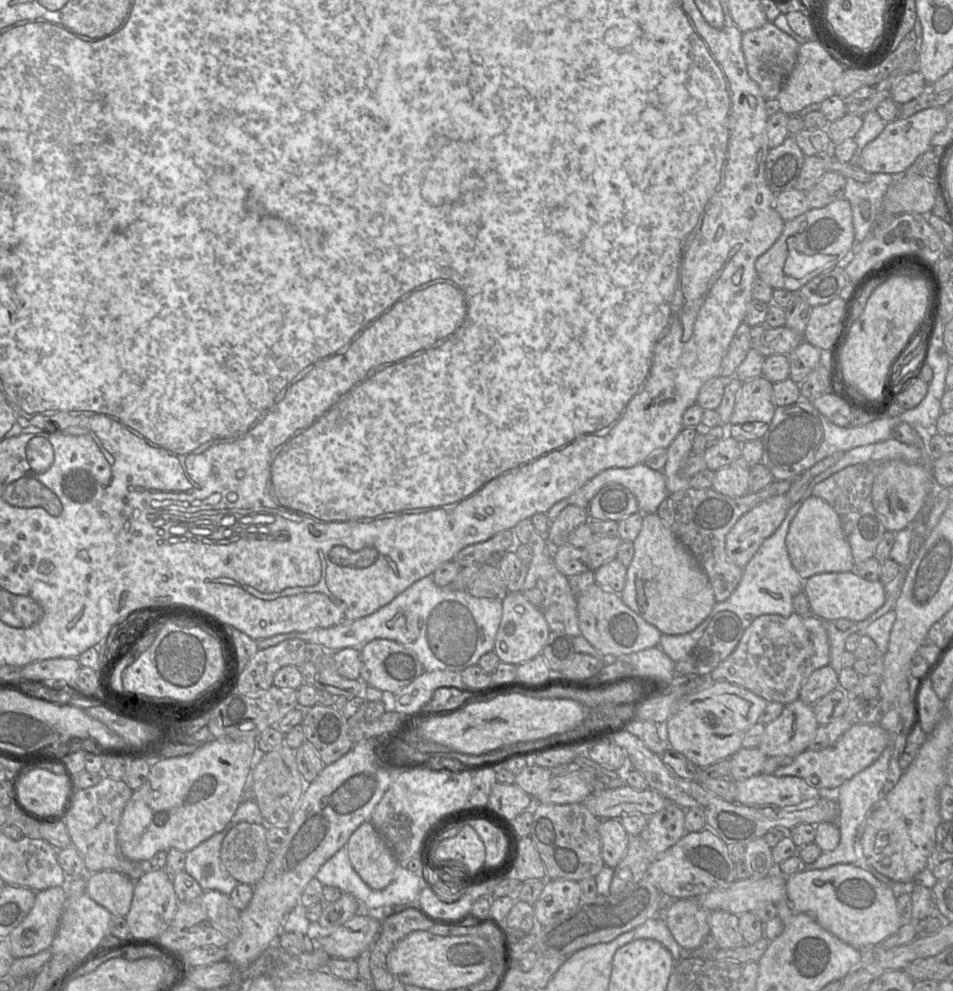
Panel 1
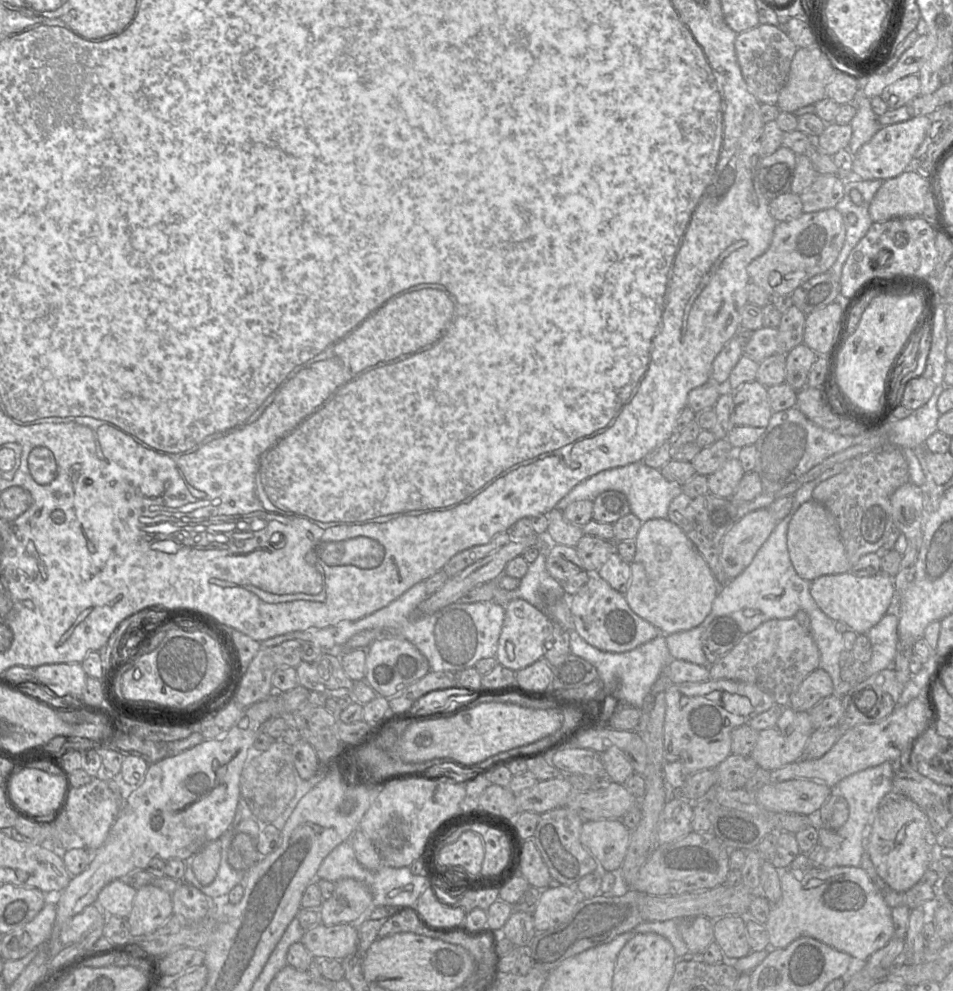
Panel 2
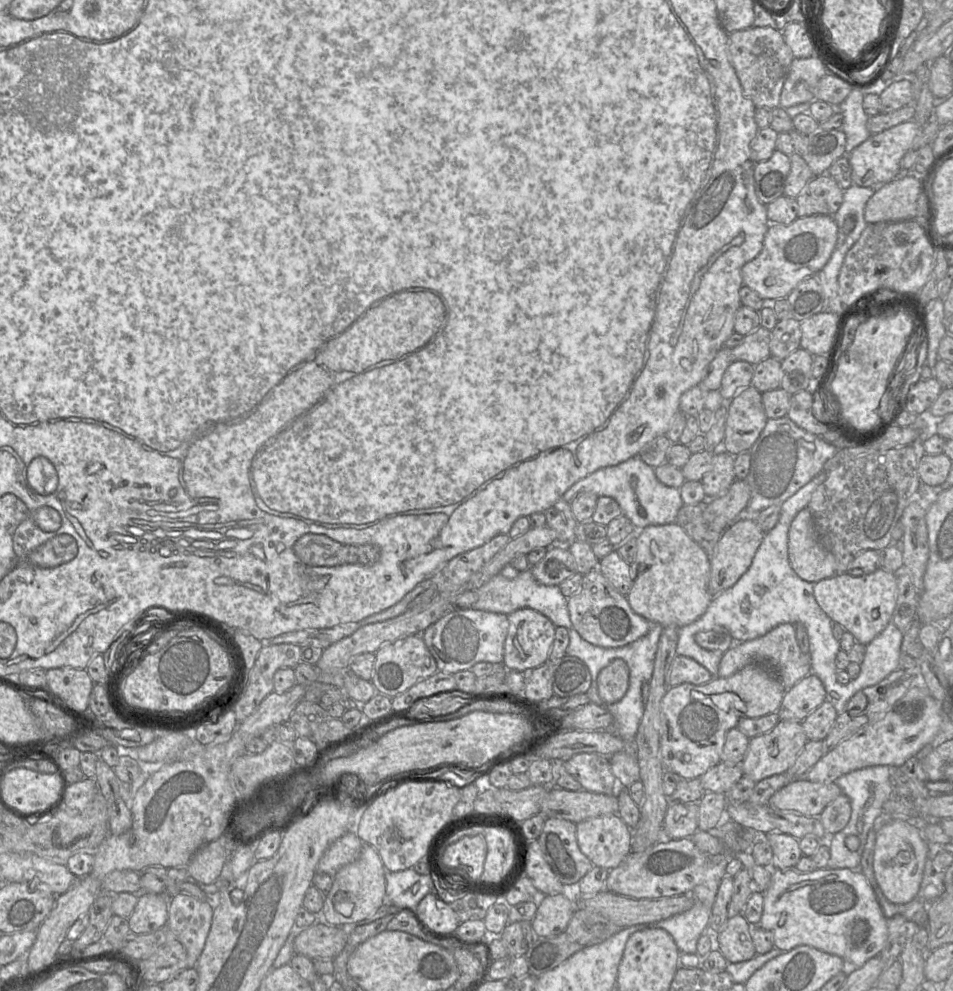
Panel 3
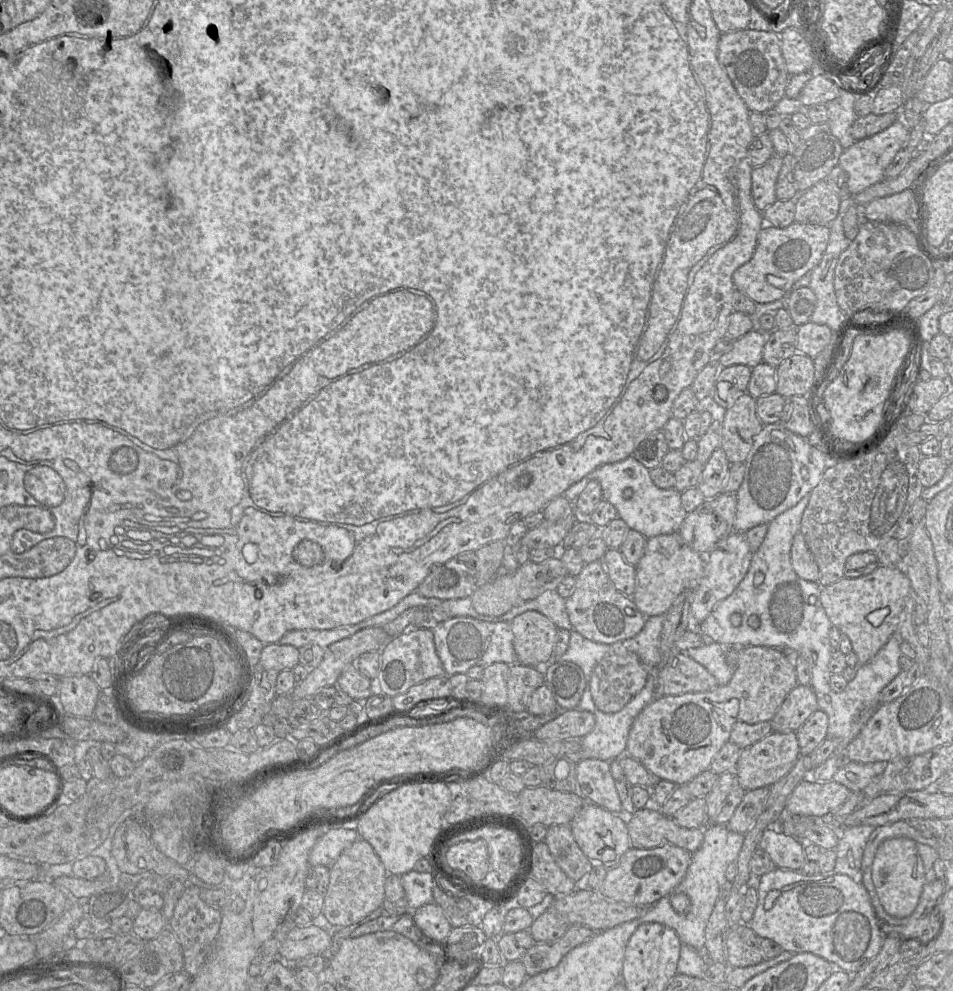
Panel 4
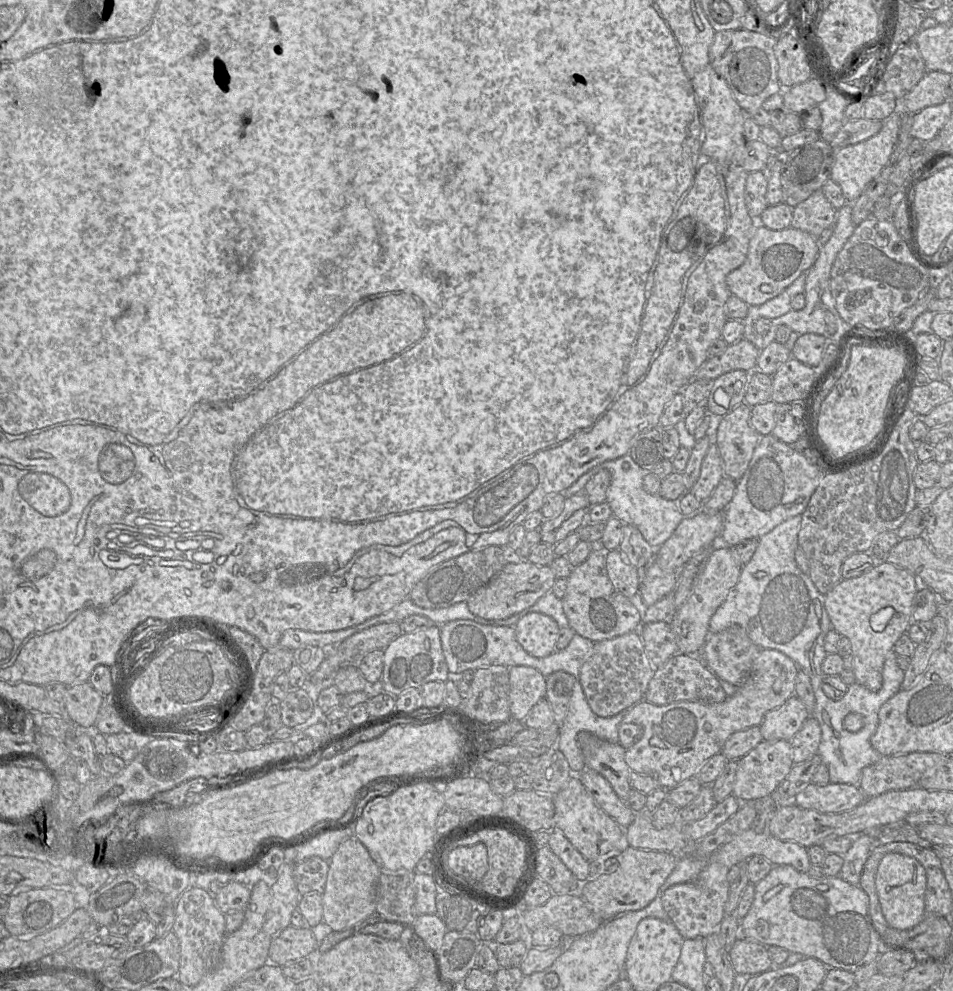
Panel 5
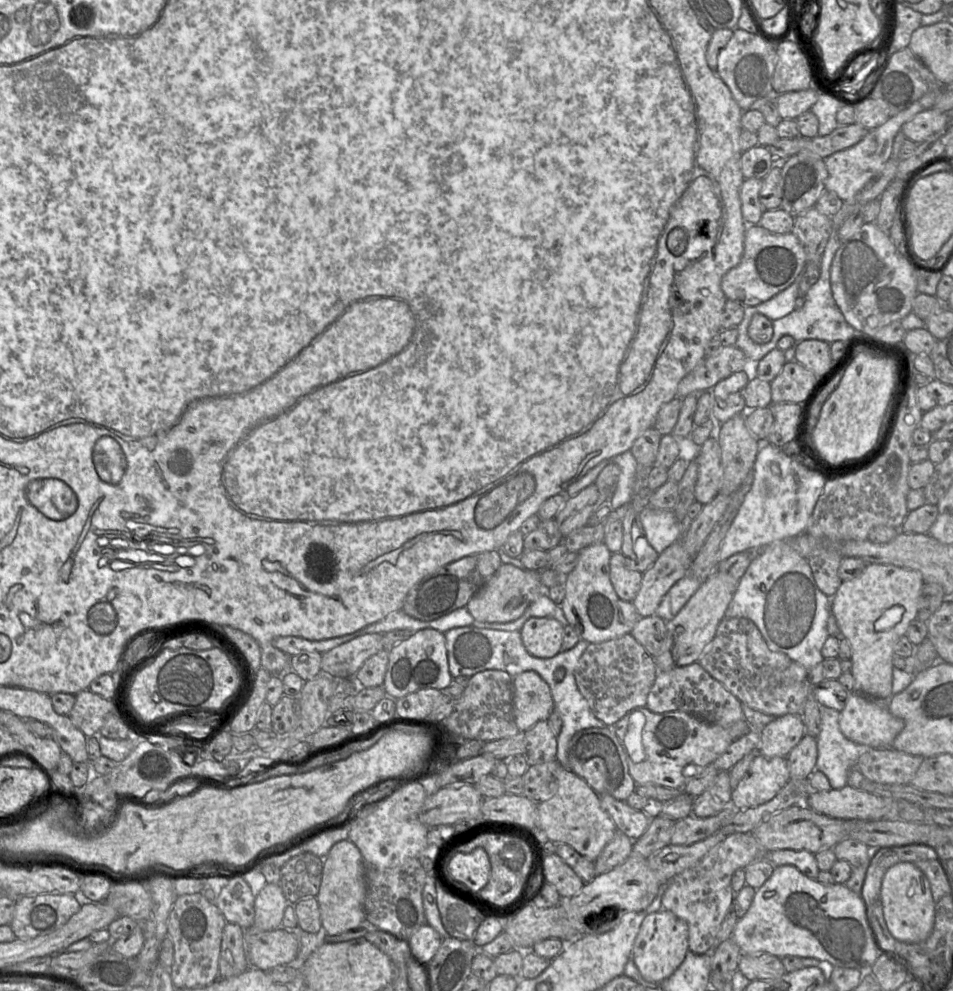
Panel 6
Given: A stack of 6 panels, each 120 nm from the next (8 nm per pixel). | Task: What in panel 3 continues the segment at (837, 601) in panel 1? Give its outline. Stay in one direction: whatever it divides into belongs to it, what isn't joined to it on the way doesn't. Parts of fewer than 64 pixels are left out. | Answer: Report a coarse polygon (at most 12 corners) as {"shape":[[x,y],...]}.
{"shape":[[840,573],[813,595],[867,646],[892,621],[897,577]]}

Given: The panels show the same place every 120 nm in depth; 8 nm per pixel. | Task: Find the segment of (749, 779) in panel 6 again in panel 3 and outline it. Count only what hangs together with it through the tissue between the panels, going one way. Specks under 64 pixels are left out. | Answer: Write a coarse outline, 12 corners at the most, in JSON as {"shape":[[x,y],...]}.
{"shape":[[780,720],[750,738],[743,776],[786,772],[808,741],[801,722]]}

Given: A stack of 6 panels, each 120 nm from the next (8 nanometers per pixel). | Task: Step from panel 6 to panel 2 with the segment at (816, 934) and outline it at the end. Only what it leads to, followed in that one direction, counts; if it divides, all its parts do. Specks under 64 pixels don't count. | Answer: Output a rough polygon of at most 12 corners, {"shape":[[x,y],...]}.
{"shape":[[860,866],[779,871],[771,949],[810,937],[866,961],[894,938]]}

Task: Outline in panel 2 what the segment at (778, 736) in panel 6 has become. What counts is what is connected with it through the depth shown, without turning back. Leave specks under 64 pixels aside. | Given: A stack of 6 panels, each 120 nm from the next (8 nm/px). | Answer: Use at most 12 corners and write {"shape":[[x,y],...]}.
{"shape":[[822,668],[811,672],[790,696],[789,707],[809,711],[833,694]]}

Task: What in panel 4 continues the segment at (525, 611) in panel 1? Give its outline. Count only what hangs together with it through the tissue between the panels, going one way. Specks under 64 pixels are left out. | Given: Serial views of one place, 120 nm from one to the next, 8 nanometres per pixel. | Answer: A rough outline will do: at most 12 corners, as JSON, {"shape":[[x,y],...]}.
{"shape":[[538,611],[510,623],[517,662],[553,659],[558,628]]}

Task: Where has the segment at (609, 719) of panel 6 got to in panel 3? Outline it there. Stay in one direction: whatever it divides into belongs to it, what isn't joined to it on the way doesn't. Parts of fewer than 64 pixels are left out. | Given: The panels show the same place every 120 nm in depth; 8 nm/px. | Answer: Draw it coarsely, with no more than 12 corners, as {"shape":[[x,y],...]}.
{"shape":[[614,659],[597,677],[606,704],[627,692],[629,668]]}

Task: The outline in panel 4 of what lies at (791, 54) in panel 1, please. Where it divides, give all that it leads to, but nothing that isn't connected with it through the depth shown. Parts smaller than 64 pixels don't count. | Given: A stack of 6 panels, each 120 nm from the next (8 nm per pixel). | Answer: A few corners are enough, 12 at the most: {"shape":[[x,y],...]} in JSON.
{"shape":[[721,33],[718,61],[749,111],[785,96],[779,33]]}

